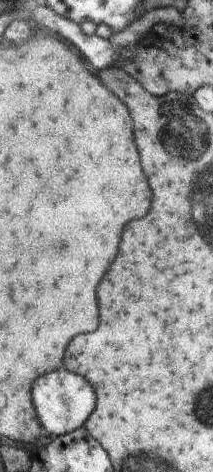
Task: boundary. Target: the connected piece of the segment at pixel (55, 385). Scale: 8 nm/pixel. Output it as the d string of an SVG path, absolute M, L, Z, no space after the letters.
M60 367L50 375L42 375L38 383L34 383L34 407L38 407L37 418L44 432L50 436L61 436L81 428L92 411L96 409L96 392L85 376L76 375Z

